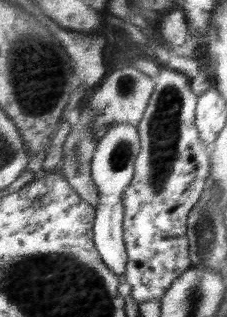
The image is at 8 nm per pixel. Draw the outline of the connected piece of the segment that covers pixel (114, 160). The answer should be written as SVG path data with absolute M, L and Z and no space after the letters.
M116 123L108 128L107 133L97 142L92 165L92 180L100 193L96 207L96 221L93 224L93 239L97 251L112 271L117 275L125 273L127 252L124 244L122 195L134 176L134 161L141 149L139 128L131 123Z

